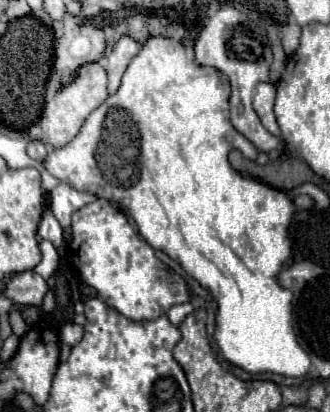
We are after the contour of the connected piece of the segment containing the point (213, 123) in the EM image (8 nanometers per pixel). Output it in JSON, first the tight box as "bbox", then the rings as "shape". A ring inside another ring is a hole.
{"bbox":[43,37,311,377],"shape":[[[151,37],[125,71],[119,91],[87,117],[71,143],[53,149],[43,165],[53,177],[73,189],[107,199],[123,213],[131,215],[141,237],[153,249],[167,253],[189,277],[211,293],[219,307],[213,339],[217,355],[225,363],[249,373],[269,371],[302,377],[309,372],[311,360],[293,337],[293,293],[277,283],[285,261],[293,255],[289,223],[299,205],[283,191],[241,177],[229,165],[227,155],[231,149],[239,149],[249,159],[257,157],[253,143],[237,133],[229,121],[229,81],[225,81],[225,75],[213,67],[199,67],[175,39]]]}

